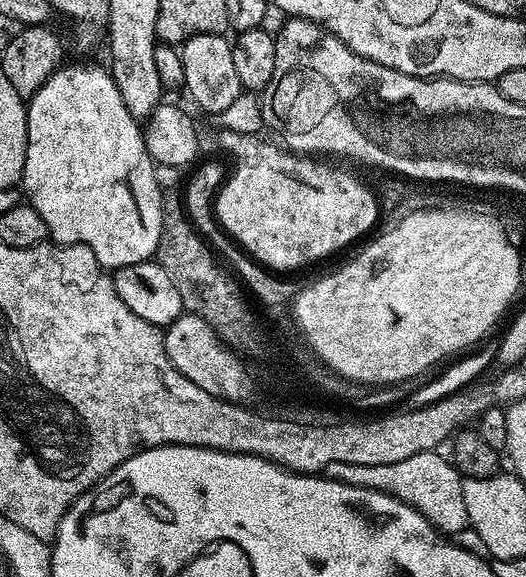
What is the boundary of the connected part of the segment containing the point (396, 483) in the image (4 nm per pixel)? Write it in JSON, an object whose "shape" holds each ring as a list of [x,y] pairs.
{"shape":[[[430,450],[409,456],[409,460],[397,460],[397,464],[329,464],[325,474],[338,482],[391,494],[426,516],[440,534],[458,536],[471,524],[465,508],[465,495],[461,493],[464,477],[450,457],[443,455],[442,458],[441,455]]]}

